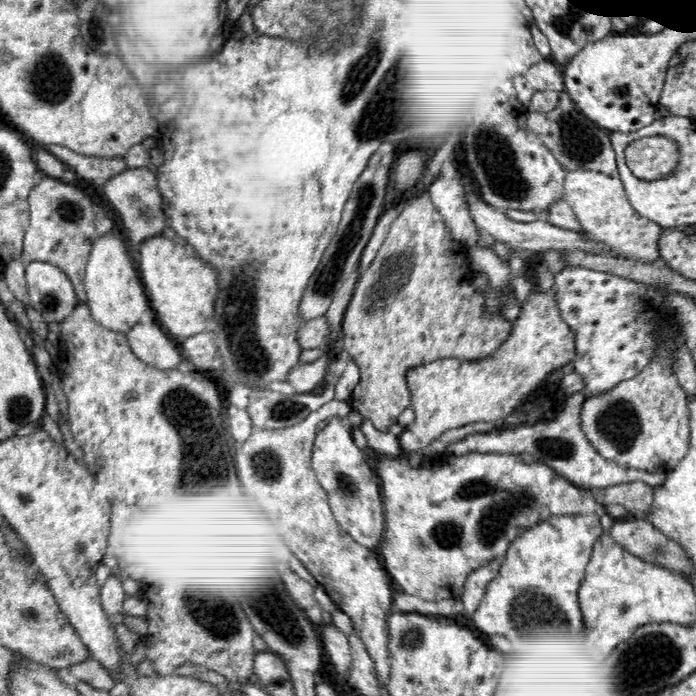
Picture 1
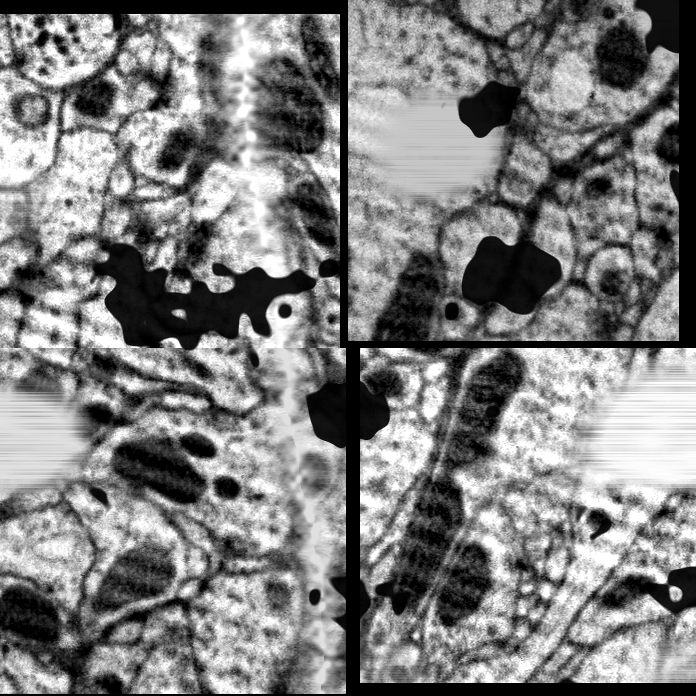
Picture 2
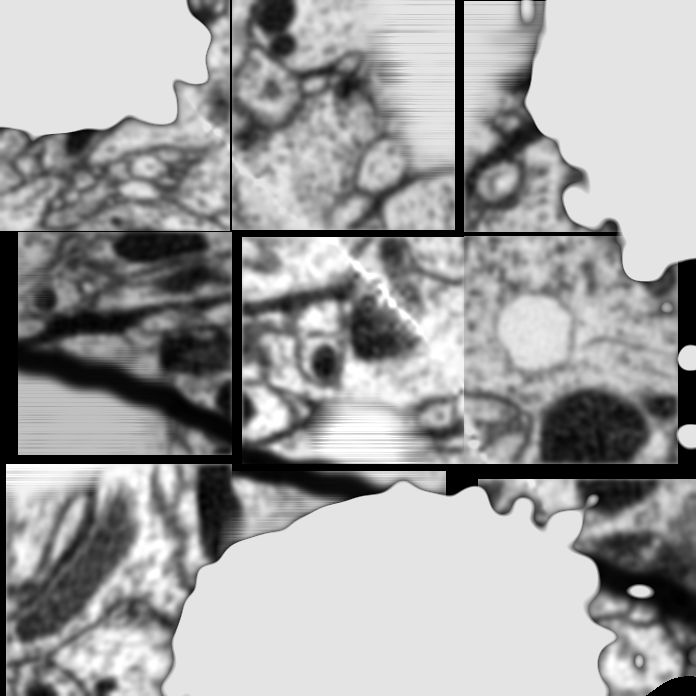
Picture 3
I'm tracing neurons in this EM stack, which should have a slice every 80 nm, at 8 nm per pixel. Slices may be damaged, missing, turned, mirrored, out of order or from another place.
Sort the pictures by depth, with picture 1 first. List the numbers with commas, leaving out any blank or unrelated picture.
1, 2, 3

